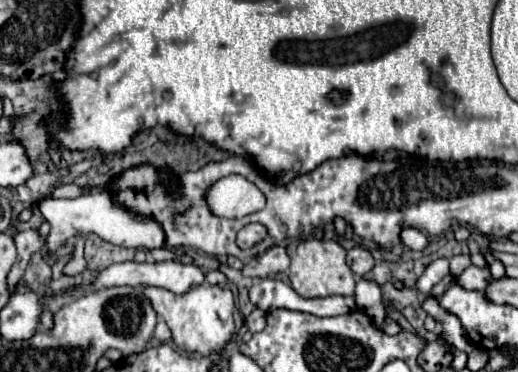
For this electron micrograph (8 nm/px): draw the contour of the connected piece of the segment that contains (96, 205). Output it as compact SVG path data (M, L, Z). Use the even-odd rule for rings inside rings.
M108 193L80 195L76 199L44 199L40 203L40 211L44 219L50 223L50 233L44 239L46 253L56 253L70 237L88 233L96 233L112 245L130 249L142 249L142 247L156 249L164 245L164 231L156 221L152 219L142 221L136 215L130 215L130 211L124 211L124 207L112 207L112 199L108 199Z

